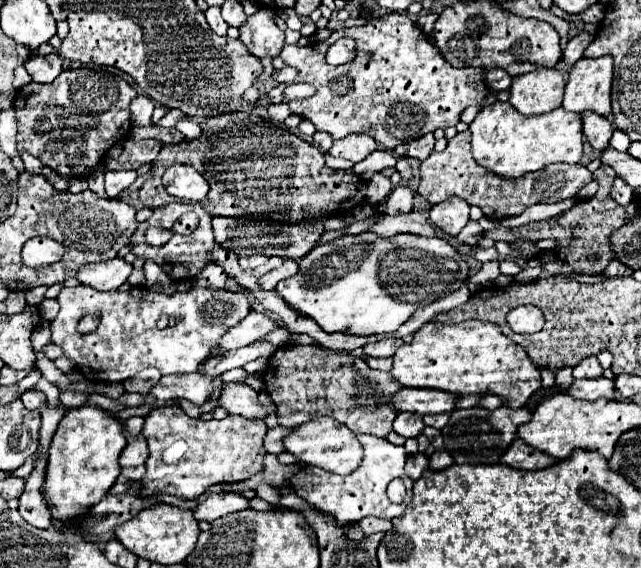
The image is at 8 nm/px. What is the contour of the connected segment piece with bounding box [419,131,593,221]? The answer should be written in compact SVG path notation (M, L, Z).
M463 131L457 133L449 143L447 149L437 153L433 151L423 163L421 163L421 183L419 183L419 195L425 197L431 205L441 203L449 197L459 197L467 201L469 205L481 207L485 217L493 219L505 219L521 215L525 207L533 203L557 203L563 199L573 199L581 187L591 183L591 171L583 165L565 165L555 163L541 171L535 171L531 175L523 175L519 179L507 181L499 179L497 175L487 173L483 167L479 167L471 159L471 133Z

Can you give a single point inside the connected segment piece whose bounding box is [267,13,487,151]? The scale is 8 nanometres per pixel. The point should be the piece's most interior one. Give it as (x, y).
(399, 87)

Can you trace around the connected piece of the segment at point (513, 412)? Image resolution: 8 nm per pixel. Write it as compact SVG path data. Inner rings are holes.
M471 407L471 409L457 409L451 413L449 423L443 427L443 443L445 451L453 457L455 463L473 463L473 465L497 465L499 455L503 457L503 451L517 439L519 425L531 421L531 409L509 409L499 407L495 411L487 411L483 407Z

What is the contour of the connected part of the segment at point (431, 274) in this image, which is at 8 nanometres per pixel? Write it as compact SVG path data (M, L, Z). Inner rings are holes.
M361 233L317 245L299 261L297 275L279 281L275 291L291 309L315 319L327 333L369 337L393 333L419 307L457 291L467 277L467 263L445 239L421 235L383 239Z

